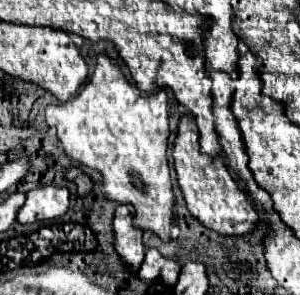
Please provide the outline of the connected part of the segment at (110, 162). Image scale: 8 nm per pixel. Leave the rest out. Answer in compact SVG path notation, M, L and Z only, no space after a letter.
M101 53L97 59L95 73L91 75L89 83L69 101L59 105L49 105L45 111L46 122L49 127L55 127L57 137L73 161L95 169L103 177L103 195L109 201L121 205L135 207L135 227L143 231L155 233L161 241L171 241L171 229L175 219L175 193L171 187L169 175L169 159L167 159L167 139L169 139L169 115L167 115L167 95L165 91L143 93L133 89L111 59Z

